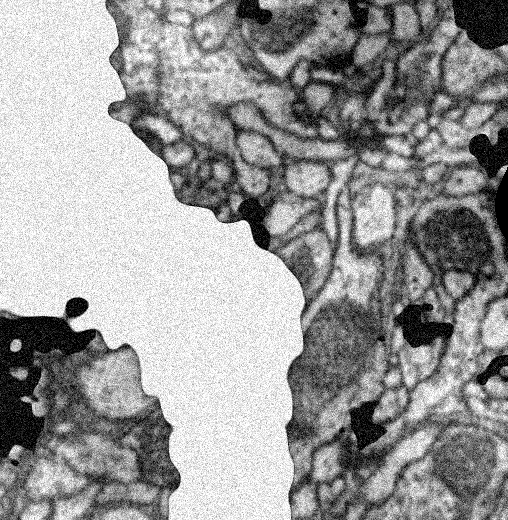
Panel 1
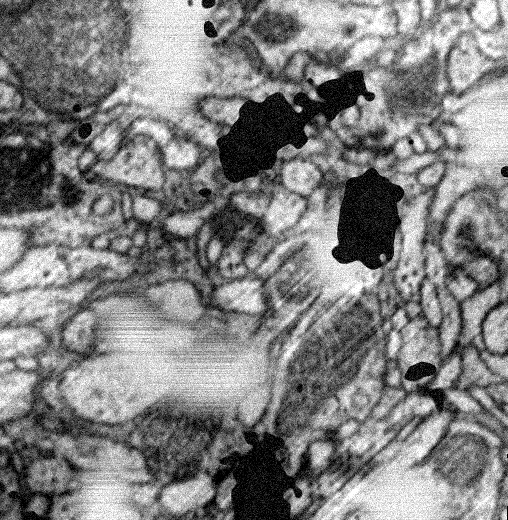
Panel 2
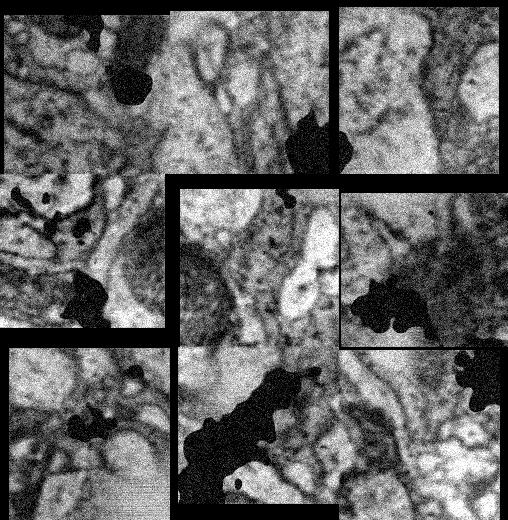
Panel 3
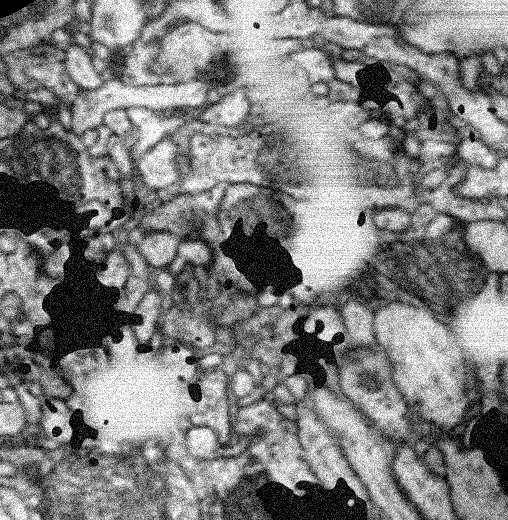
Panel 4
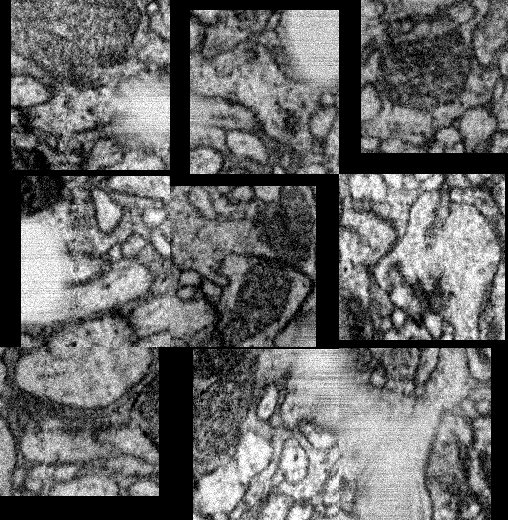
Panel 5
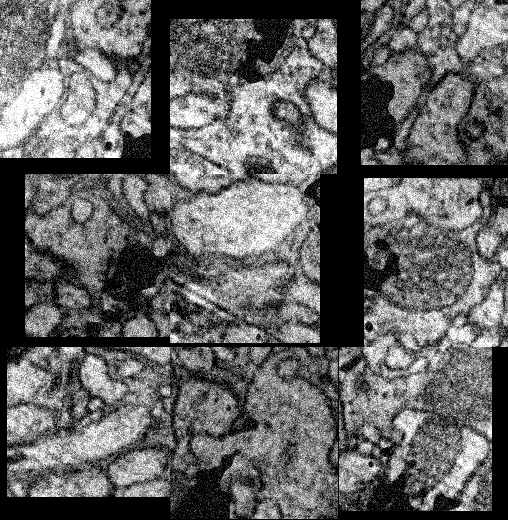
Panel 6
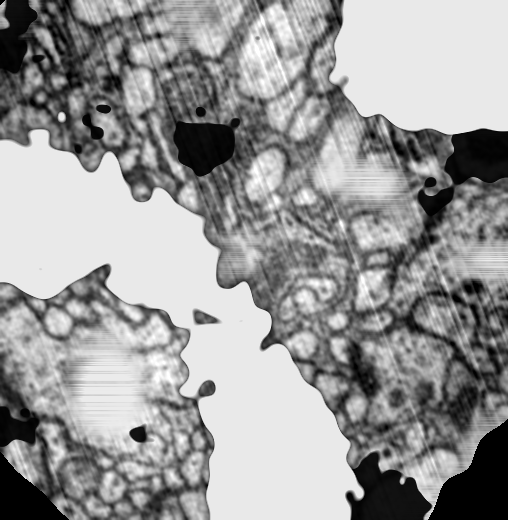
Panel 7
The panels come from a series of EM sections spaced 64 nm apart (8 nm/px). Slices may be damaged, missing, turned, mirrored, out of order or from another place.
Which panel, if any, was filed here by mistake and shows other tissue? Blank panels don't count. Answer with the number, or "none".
3

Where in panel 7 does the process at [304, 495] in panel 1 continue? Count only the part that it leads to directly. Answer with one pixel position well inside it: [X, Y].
[59, 83]

